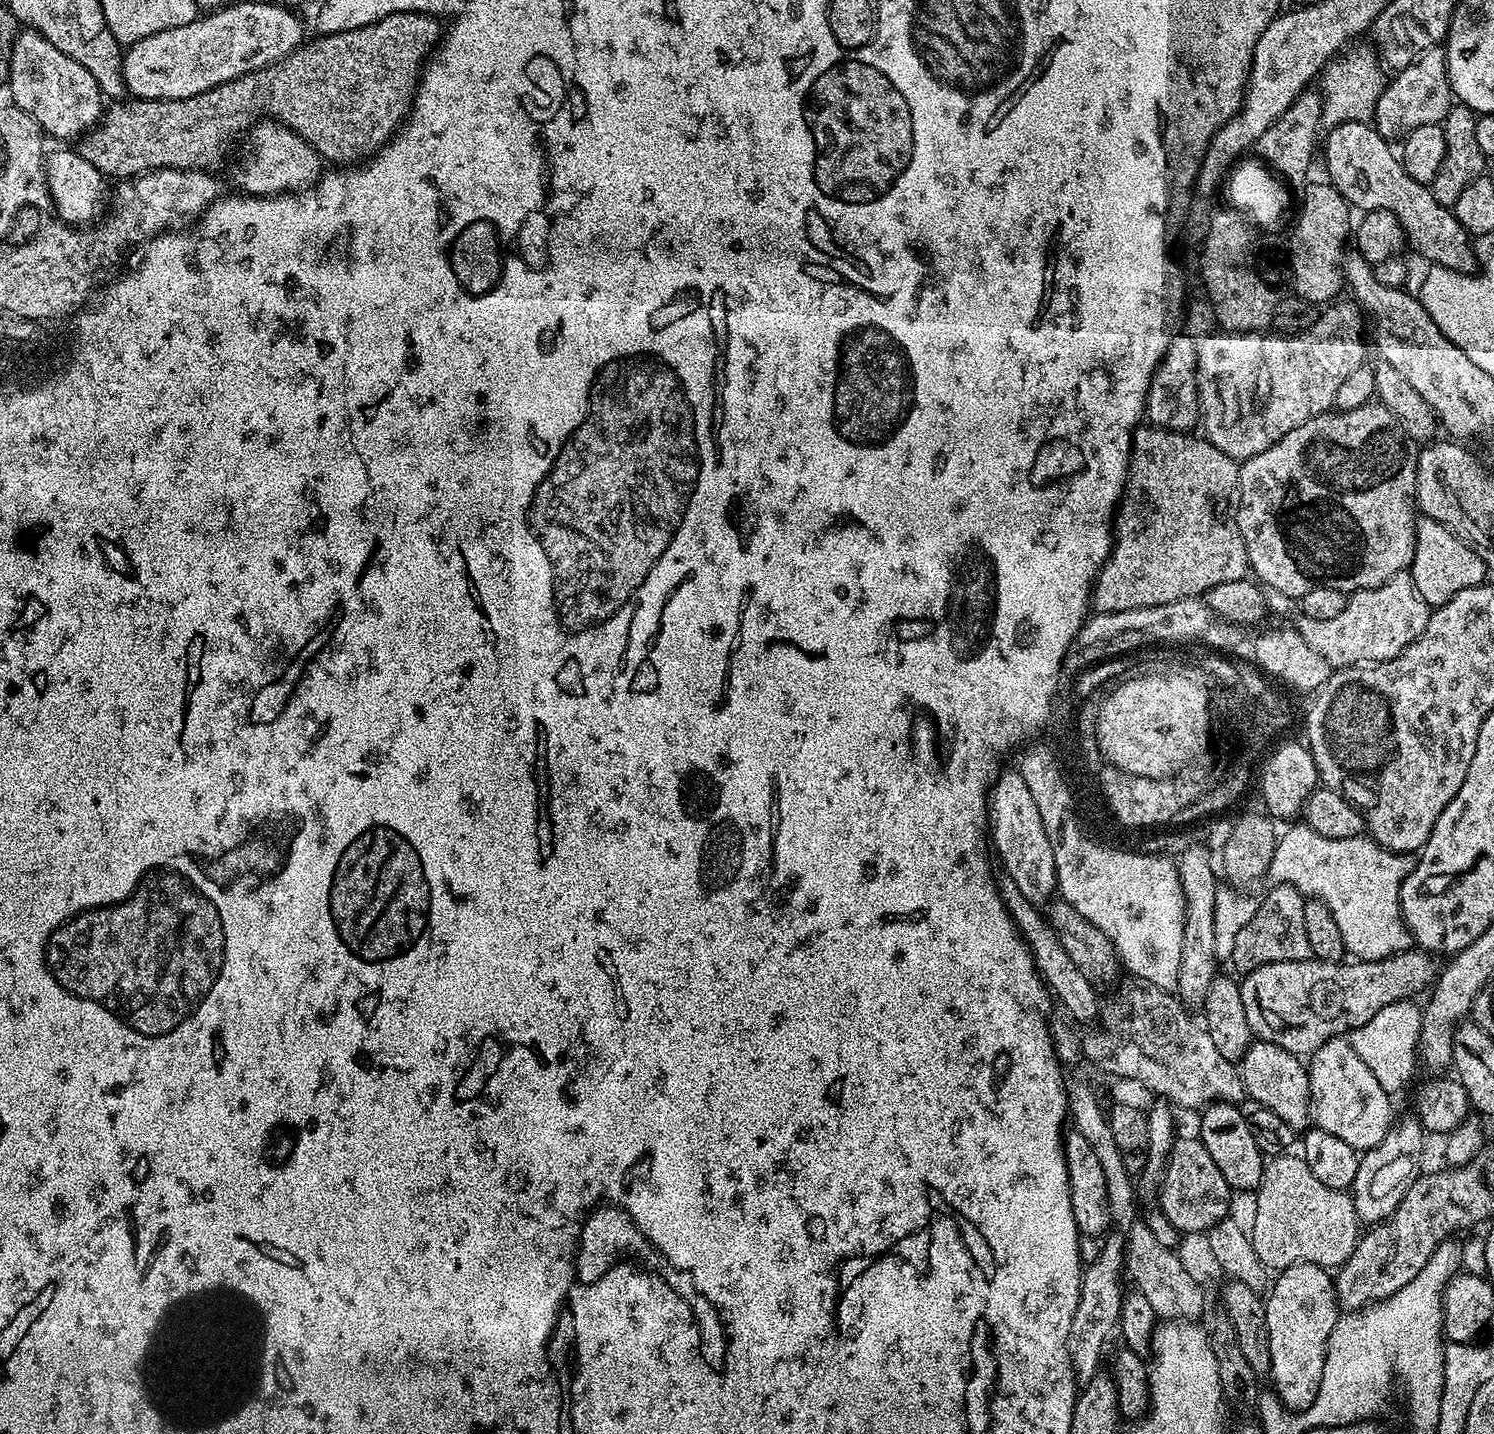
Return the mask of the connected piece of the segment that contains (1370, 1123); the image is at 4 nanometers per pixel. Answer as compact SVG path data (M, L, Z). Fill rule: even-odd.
M1341 1035L1328 1040L1310 1056L1306 1067L1315 1127L1326 1130L1326 1134L1335 1134L1358 1150L1378 1146L1386 1138L1394 1123L1389 1089L1378 1086L1378 1078L1370 1074L1370 1066L1352 1049L1351 1039Z

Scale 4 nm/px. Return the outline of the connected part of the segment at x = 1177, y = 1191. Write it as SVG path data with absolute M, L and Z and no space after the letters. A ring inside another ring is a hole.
M1177 1138L1168 1155L1164 1179L1160 1181L1158 1207L1178 1231L1182 1234L1207 1232L1218 1222L1229 1219L1228 1207L1232 1204L1232 1196L1234 1189L1226 1182L1226 1178L1222 1178L1222 1170L1218 1170L1204 1143L1198 1138Z

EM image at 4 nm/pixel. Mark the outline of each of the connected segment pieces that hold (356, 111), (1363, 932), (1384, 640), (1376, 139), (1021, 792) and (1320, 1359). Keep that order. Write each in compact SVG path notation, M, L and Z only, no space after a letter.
M399 12L398 14L390 14L386 18L382 18L377 22L377 24L371 24L370 26L362 26L361 28L355 28L354 30L350 30L349 32L329 32L327 34L320 34L317 35L315 38L316 41L311 44L311 42L305 42L300 45L299 48L296 49L295 52L291 52L288 57L285 58L285 60L281 60L279 64L272 64L268 68L263 68L262 70L258 70L257 72L251 72L249 76L240 76L236 80L231 80L230 82L226 82L225 84L219 84L216 88L211 88L210 90L206 90L202 94L194 94L194 98L186 98L185 100L137 100L133 99L131 101L132 105L128 104L120 104L124 102L116 102L113 104L116 104L113 106L112 109L105 111L103 115L100 117L99 124L96 125L95 128L87 131L84 133L83 136L79 137L78 140L78 151L80 153L80 156L82 158L86 158L86 162L90 162L90 166L94 166L97 168L97 170L100 171L100 173L103 174L106 178L111 178L113 176L113 181L119 182L122 180L131 180L134 176L141 176L144 172L153 172L154 170L158 170L159 168L194 168L197 170L216 170L216 167L219 166L220 163L224 160L224 155L227 154L228 151L232 148L232 143L235 142L236 139L243 137L245 133L251 129L252 125L257 123L261 118L271 118L281 124L284 124L287 126L290 130L294 130L298 135L302 137L302 139L312 146L312 149L317 152L317 154L320 155L321 158L323 158L325 161L333 160L333 165L336 166L356 166L359 165L361 162L367 161L369 158L376 155L377 152L380 151L381 148L384 147L385 144L388 143L389 140L392 139L393 136L396 135L398 129L405 123L406 117L409 112L412 110L412 100L416 96L416 85L422 75L422 69L426 63L426 61L431 57L434 49L439 45L441 39L442 39L442 24L440 28L440 24L435 15L426 13L426 12Z
M1303 822L1285 828L1288 829L1279 833L1274 858L1268 867L1266 880L1269 885L1293 884L1305 898L1319 898L1330 906L1330 914L1334 914L1334 922L1338 922L1338 930L1342 930L1345 949L1361 961L1380 960L1409 947L1408 927L1400 915L1400 887L1412 873L1414 860L1411 855L1383 848L1364 834L1354 838L1322 838Z
M1407 571L1394 574L1394 578L1377 588L1351 593L1346 606L1342 606L1342 611L1334 618L1315 620L1300 614L1294 627L1322 658L1326 658L1333 670L1339 670L1351 668L1357 662L1392 660L1426 630L1429 615L1430 606L1426 598L1418 594L1411 571Z
M1348 120L1335 125L1329 132L1332 133L1322 140L1327 179L1348 199L1353 209L1360 208L1364 212L1390 210L1402 222L1407 247L1425 256L1429 265L1466 273L1477 267L1477 253L1476 256L1472 253L1473 241L1458 222L1455 211L1442 206L1429 185L1414 182L1414 178L1406 174L1401 157L1392 153L1393 145L1379 136L1371 123Z
M1001 771L990 789L990 844L998 864L1000 859L1004 867L1003 875L1022 890L1031 904L1047 905L1057 895L1054 846L1050 846L1050 838L1046 834L1046 826L1042 826L1042 814L1038 814L1030 786L1026 786L1019 771Z
M1292 1263L1290 1267L1286 1267L1279 1271L1279 1276L1269 1294L1265 1297L1264 1313L1266 1314L1266 1328L1267 1328L1267 1344L1268 1353L1271 1358L1271 1366L1269 1368L1270 1376L1273 1376L1275 1382L1273 1385L1282 1405L1288 1409L1288 1411L1299 1414L1309 1409L1313 1405L1313 1402L1317 1400L1318 1389L1322 1382L1322 1367L1325 1365L1326 1350L1328 1349L1330 1332L1337 1324L1337 1318L1340 1315L1340 1307L1336 1303L1336 1290L1335 1281L1333 1275L1327 1270L1316 1263Z

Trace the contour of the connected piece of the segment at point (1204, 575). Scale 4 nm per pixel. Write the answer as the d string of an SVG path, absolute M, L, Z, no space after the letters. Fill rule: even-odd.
M1140 426L1133 431L1128 476L1114 516L1112 552L1094 581L1097 613L1138 610L1187 596L1203 597L1214 586L1222 586L1222 582L1242 580L1249 575L1246 542L1234 515L1240 464L1222 454L1208 439L1197 436L1155 426Z

